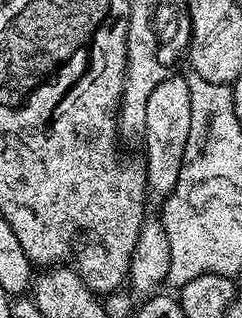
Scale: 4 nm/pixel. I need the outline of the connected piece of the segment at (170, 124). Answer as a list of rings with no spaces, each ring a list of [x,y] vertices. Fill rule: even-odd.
[[[170,74],[163,82],[155,87],[151,98],[147,100],[147,121],[145,122],[145,151],[143,150],[147,169],[147,189],[150,200],[164,201],[175,189],[175,181],[179,179],[179,169],[185,164],[185,150],[187,149],[187,133],[191,133],[191,95],[189,80],[183,74]]]

